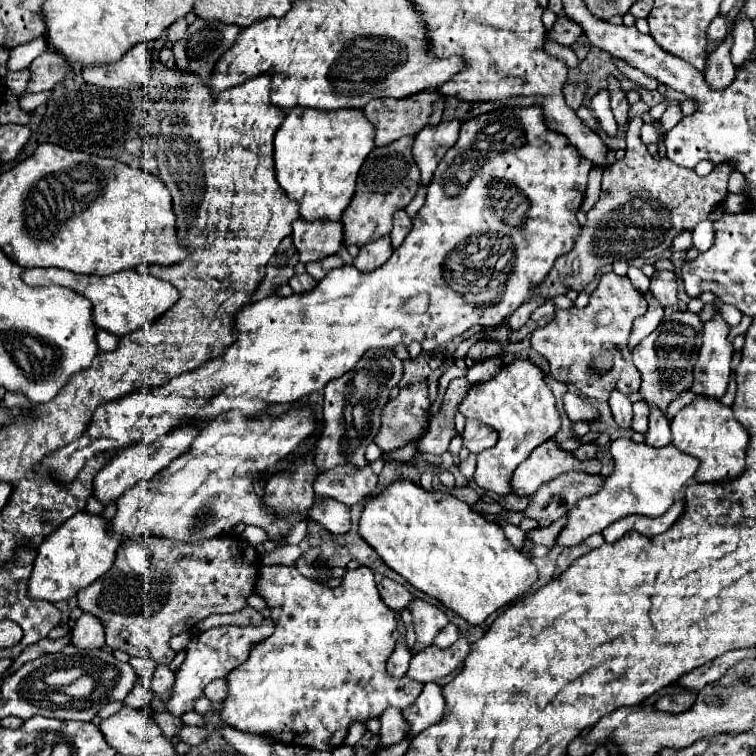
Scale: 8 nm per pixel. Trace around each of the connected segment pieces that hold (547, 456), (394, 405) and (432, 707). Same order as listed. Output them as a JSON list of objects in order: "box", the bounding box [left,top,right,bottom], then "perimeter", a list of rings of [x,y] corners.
[{"box":[512,439,600,495],"perimeter":[[[548,439],[546,443],[538,445],[524,463],[518,465],[512,477],[512,489],[516,495],[532,495],[542,483],[548,483],[566,471],[600,473],[600,461],[580,461],[574,453],[564,451],[554,439]]]},{"box":[374,383,430,451],"perimeter":[[[426,383],[402,387],[396,399],[390,399],[382,409],[382,427],[374,443],[382,451],[394,451],[408,441],[418,441],[428,427],[426,411],[430,407]]]},{"box":[402,683,446,737],"perimeter":[[[426,683],[418,699],[402,711],[404,723],[410,725],[410,737],[416,737],[422,729],[440,721],[446,707],[446,699],[442,697],[442,687],[438,683]]]}]

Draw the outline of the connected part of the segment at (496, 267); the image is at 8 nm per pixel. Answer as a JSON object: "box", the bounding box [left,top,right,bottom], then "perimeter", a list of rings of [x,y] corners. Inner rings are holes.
{"box":[42,105,592,483],"perimeter":[[[538,105],[502,107],[464,121],[460,139],[434,171],[428,185],[430,195],[416,213],[412,231],[382,267],[362,273],[354,265],[344,265],[328,271],[308,293],[294,293],[286,299],[272,295],[244,305],[236,317],[236,341],[224,355],[166,385],[148,387],[98,407],[84,435],[50,453],[42,461],[42,469],[50,469],[48,473],[62,483],[70,483],[96,453],[134,443],[154,443],[186,421],[186,417],[202,423],[230,409],[240,409],[246,417],[258,417],[266,411],[268,403],[300,401],[324,389],[330,379],[338,379],[354,369],[368,349],[394,349],[398,343],[410,345],[418,341],[426,353],[432,353],[474,325],[492,327],[504,321],[506,315],[532,297],[534,289],[554,267],[554,261],[574,249],[574,237],[582,229],[576,213],[584,199],[592,163],[578,151],[568,151],[568,145],[571,146],[564,135],[546,127],[542,107]],[[500,185],[504,185],[504,195],[490,195]]]}

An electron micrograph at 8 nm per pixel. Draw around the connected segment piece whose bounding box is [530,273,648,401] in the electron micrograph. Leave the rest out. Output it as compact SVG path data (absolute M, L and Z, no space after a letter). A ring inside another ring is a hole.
M606 273L600 277L600 283L590 295L586 307L556 309L554 319L548 325L532 331L530 343L532 349L548 361L552 377L576 387L582 395L594 401L606 401L612 389L620 389L624 395L630 395L640 387L640 373L632 363L626 343L632 331L632 321L646 311L648 303L644 295L634 289L628 277ZM598 353L610 353L614 357L614 369L610 369L610 373L602 373L602 377L598 377L598 373L590 373L590 357L598 357Z

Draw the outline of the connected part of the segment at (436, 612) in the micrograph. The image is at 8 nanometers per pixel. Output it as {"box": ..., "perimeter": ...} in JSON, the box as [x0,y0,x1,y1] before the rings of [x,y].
{"box":[408,599,450,645],"perimeter":[[[422,599],[412,601],[408,605],[408,609],[412,611],[412,617],[414,617],[412,623],[414,623],[414,633],[416,633],[416,643],[432,645],[436,635],[450,623],[448,615],[442,609],[434,607]]]}

